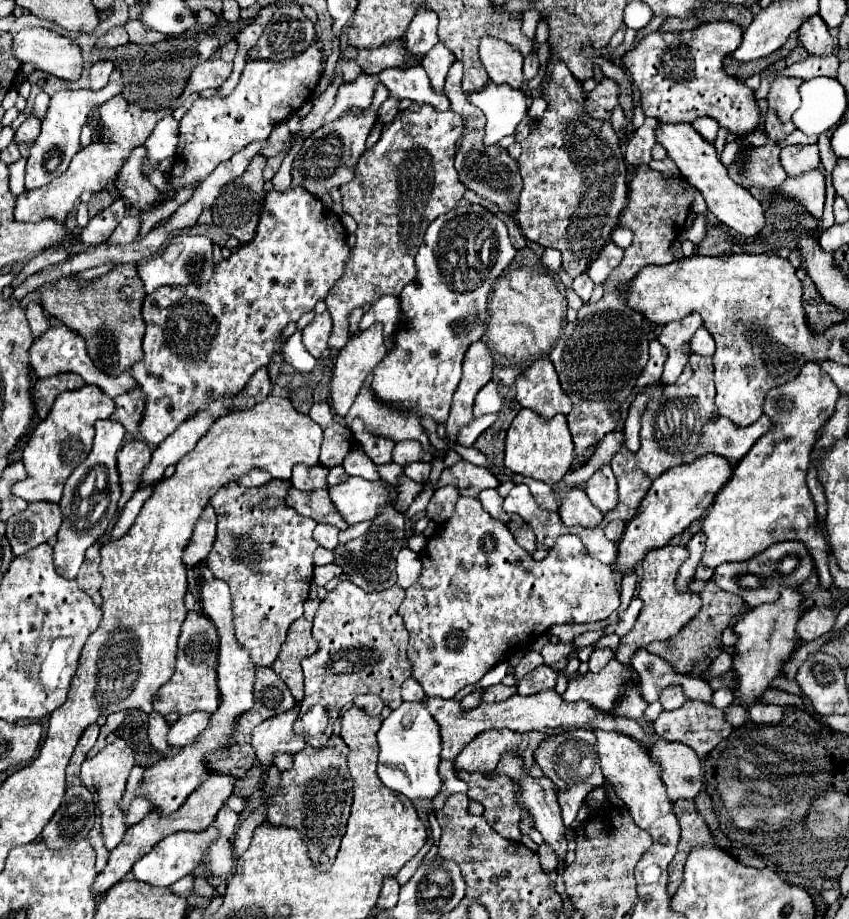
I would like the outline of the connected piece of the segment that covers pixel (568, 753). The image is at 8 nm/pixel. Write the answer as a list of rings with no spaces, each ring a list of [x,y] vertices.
[[[574,729],[566,735],[548,737],[536,751],[534,751],[536,765],[544,771],[544,777],[548,777],[558,787],[558,803],[562,809],[564,825],[570,827],[576,819],[576,813],[580,805],[584,803],[584,797],[594,789],[602,787],[606,783],[600,765],[598,765],[598,753],[596,753],[596,735],[590,729]]]

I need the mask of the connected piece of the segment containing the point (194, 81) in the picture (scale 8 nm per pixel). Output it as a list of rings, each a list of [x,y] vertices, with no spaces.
[[[208,59],[192,69],[190,79],[186,83],[186,99],[192,93],[200,93],[204,89],[220,87],[232,73],[234,63],[226,63],[222,59]]]

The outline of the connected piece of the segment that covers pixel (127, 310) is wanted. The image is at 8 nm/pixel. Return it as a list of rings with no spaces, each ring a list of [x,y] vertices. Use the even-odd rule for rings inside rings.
[[[124,263],[116,265],[110,273],[94,279],[94,281],[74,281],[70,277],[62,277],[56,283],[48,283],[40,287],[42,291],[42,307],[48,315],[58,317],[70,331],[78,333],[86,341],[86,351],[102,373],[122,375],[136,361],[144,357],[142,337],[144,337],[144,321],[142,321],[142,299],[144,285],[136,273],[136,265]]]

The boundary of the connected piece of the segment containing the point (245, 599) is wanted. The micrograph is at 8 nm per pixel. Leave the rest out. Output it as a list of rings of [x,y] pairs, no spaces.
[[[272,479],[268,485],[254,489],[242,489],[242,485],[226,485],[210,499],[210,505],[218,515],[218,535],[206,565],[212,569],[216,579],[228,583],[232,591],[236,637],[240,645],[250,651],[252,661],[258,667],[270,667],[276,661],[288,627],[302,617],[302,603],[308,599],[308,587],[312,583],[312,555],[318,547],[318,541],[312,537],[316,521],[298,515],[292,507],[286,505],[286,493],[290,487],[290,481],[278,479]]]

